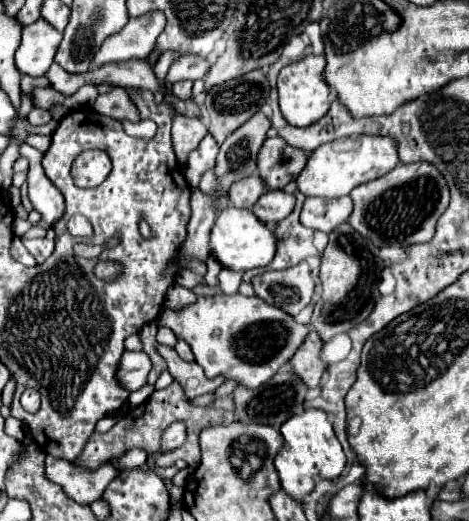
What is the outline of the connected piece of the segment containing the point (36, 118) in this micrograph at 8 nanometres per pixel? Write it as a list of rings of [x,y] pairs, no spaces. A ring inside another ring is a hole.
[[[32,109],[30,115],[28,115],[28,121],[30,121],[30,125],[34,125],[34,127],[46,125],[50,119],[52,119],[52,115],[50,115],[48,111],[44,111],[44,109]]]

